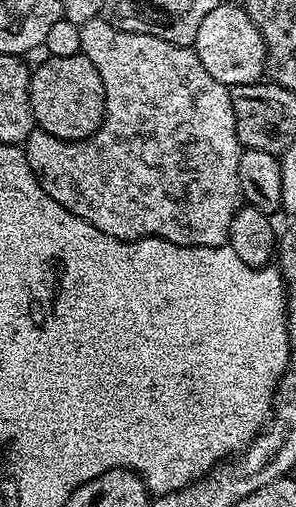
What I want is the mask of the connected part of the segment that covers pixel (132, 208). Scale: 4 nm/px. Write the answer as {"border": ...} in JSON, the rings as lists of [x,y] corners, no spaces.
{"border":[[[103,16],[90,19],[87,23],[80,26],[80,52],[84,54],[86,59],[90,59],[90,63],[94,63],[94,67],[98,67],[98,75],[102,75],[102,87],[104,88],[104,118],[98,127],[98,131],[94,131],[94,135],[90,135],[81,141],[67,141],[66,139],[58,139],[54,135],[50,135],[46,131],[33,128],[32,134],[23,143],[24,154],[30,163],[30,171],[34,171],[34,175],[38,179],[38,183],[42,187],[42,191],[46,191],[46,195],[50,195],[50,199],[54,199],[54,203],[58,203],[62,207],[66,207],[66,211],[70,211],[74,215],[78,215],[78,219],[82,219],[86,223],[90,223],[94,227],[98,227],[98,231],[102,231],[106,235],[110,235],[119,241],[137,241],[143,237],[157,237],[163,241],[169,241],[175,245],[193,245],[193,247],[218,247],[219,245],[228,244],[228,236],[230,235],[230,223],[234,223],[234,215],[242,204],[242,187],[238,183],[238,159],[242,152],[242,146],[238,139],[238,131],[234,127],[234,107],[232,106],[232,90],[229,86],[218,83],[218,79],[214,79],[214,75],[210,75],[210,71],[206,71],[206,67],[202,67],[202,59],[198,59],[195,48],[187,45],[175,45],[166,39],[158,39],[154,35],[142,35],[141,33],[131,33],[130,31],[122,31],[118,27],[114,27],[109,21],[105,21]]]}

